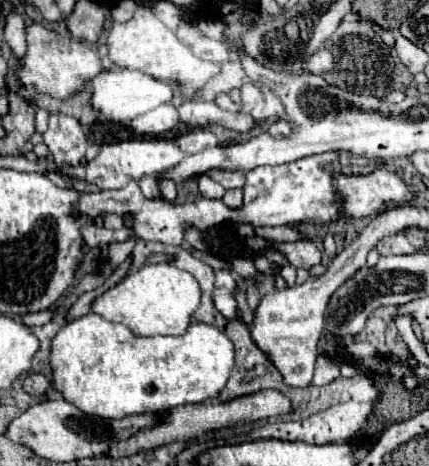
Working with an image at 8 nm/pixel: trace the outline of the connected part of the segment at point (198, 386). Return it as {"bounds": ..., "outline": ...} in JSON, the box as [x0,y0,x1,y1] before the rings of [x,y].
{"bounds":[52,313,234,419],"outline":[[[88,313],[64,325],[52,339],[52,381],[66,401],[74,403],[86,415],[100,415],[104,419],[124,419],[140,413],[160,413],[186,403],[202,403],[214,399],[226,387],[234,367],[232,341],[212,325],[192,323],[180,337],[156,335],[136,337],[126,325],[106,321],[98,313]]]}

